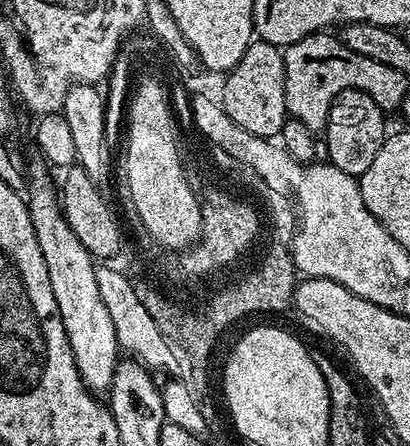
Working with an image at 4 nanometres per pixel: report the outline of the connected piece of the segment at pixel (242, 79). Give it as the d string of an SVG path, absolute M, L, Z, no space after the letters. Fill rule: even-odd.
M254 40L246 48L242 60L232 70L227 71L224 91L218 94L222 108L243 130L256 134L259 138L271 139L279 135L286 117L284 99L284 55L281 47Z

